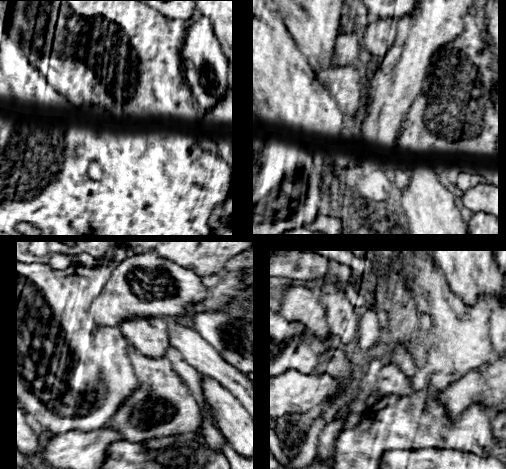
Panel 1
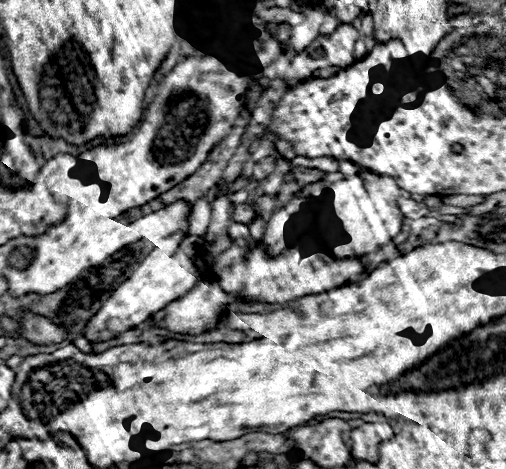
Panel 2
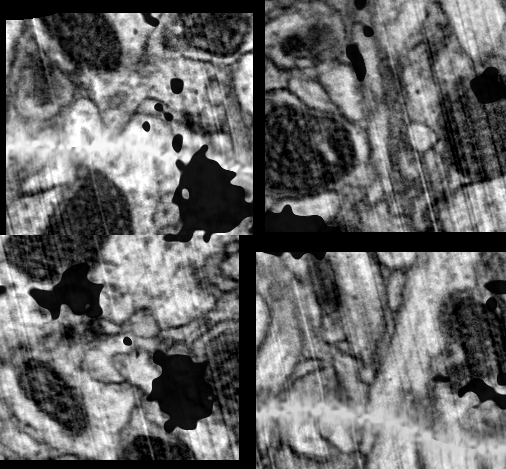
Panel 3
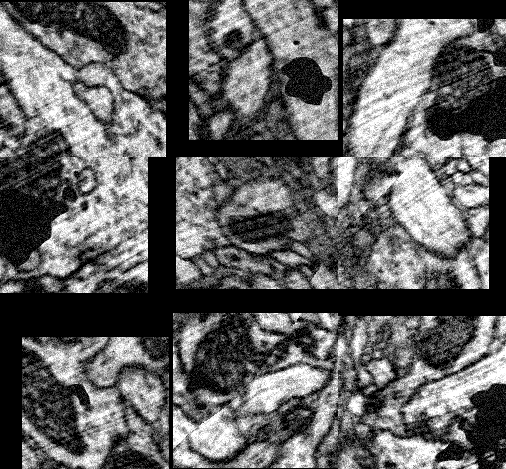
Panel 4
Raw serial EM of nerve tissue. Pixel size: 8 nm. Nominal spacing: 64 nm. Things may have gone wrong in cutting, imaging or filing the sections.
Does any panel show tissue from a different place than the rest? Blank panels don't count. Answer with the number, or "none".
2

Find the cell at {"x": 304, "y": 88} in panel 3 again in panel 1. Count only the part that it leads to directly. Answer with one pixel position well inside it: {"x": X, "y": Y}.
{"x": 301, "y": 306}

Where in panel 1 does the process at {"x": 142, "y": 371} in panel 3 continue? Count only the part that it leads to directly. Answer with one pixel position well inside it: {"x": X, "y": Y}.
{"x": 150, "y": 337}

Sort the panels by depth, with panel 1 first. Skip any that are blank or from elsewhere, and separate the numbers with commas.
1, 4, 3

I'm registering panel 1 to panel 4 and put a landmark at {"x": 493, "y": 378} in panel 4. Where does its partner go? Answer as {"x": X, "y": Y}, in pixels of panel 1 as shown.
{"x": 501, "y": 379}

